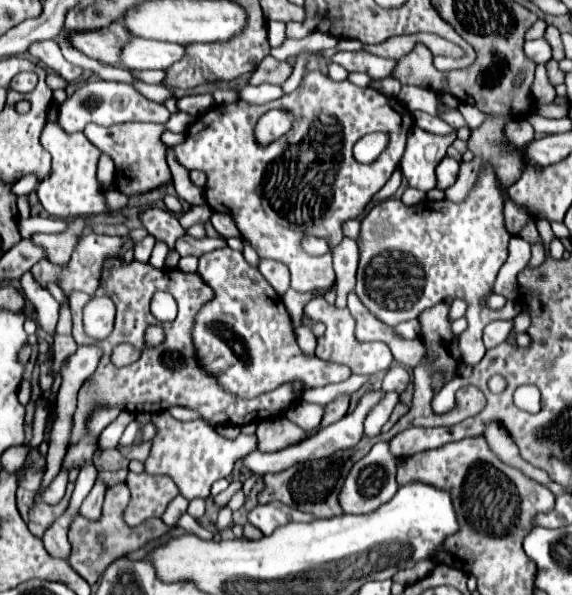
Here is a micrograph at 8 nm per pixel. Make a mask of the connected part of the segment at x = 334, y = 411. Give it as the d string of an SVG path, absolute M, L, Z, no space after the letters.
M340 396L332 404L328 404L326 406L326 414L324 414L324 418L322 418L322 422L320 422L320 426L316 430L322 430L324 426L340 420L348 412L348 402L350 402L350 396Z

